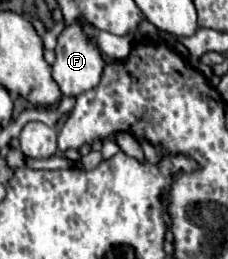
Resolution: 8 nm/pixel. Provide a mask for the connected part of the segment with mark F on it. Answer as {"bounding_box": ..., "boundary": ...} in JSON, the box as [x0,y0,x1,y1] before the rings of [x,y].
{"bounding_box":[52,22,104,96],"boundary":[[[74,22],[58,36],[56,62],[52,64],[52,78],[58,84],[62,96],[80,96],[82,92],[94,88],[100,82],[102,66],[104,58],[96,46],[96,30],[92,26],[90,30],[78,30],[78,24]]]}

